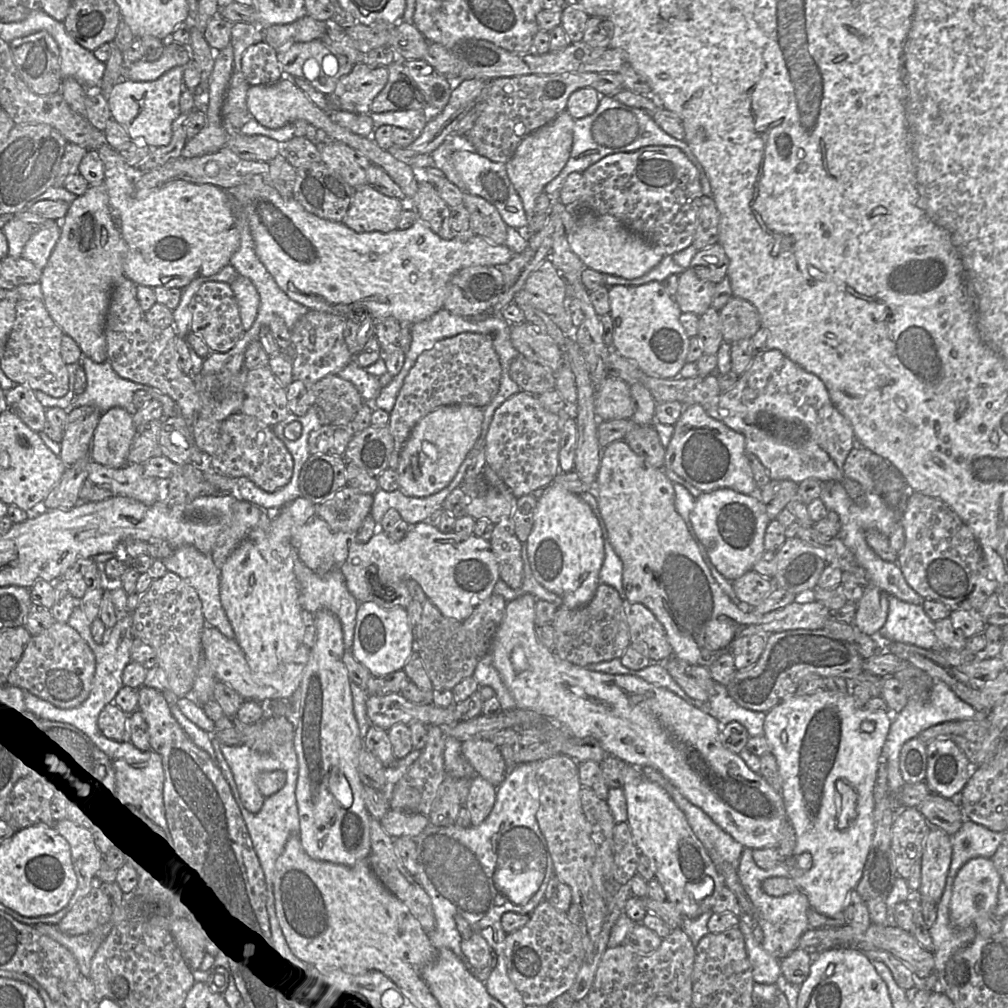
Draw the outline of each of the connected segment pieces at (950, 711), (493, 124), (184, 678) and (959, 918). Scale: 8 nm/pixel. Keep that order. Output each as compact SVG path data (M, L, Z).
M935 681L931 693L926 700L909 698L907 704L900 712L893 713L891 726L882 748L882 757L887 760L887 777L890 795L893 797L905 784L899 768L899 757L902 746L908 740L918 737L922 731L937 724L955 720L969 720L973 719L975 715L976 710L961 700L942 681Z
M619 72L527 74L492 79L477 97L477 101L482 102L483 109L465 137L479 155L493 162L506 164L527 135L566 110L569 96L584 87L594 88L600 96L615 96L624 89Z
M170 571L152 581L132 613L133 637L154 649L157 665L165 672L168 689L177 698L191 695L202 658L202 632L205 626L202 603L197 592L181 577Z
M977 857L969 860L958 871L952 888L949 904L949 920L956 929L963 929L972 925L979 915L994 912L1000 883L1002 882L993 861L989 858Z

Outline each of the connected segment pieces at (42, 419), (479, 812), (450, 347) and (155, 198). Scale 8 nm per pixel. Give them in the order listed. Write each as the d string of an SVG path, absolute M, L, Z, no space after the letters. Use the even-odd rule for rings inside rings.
M16 384L10 390L5 391L5 398L9 411L17 415L33 431L43 431L46 422L46 409L32 389Z
M475 775L471 779L465 808L471 817L471 826L480 825L491 813L496 801L497 788L482 777Z
M460 333L439 340L431 349L422 352L405 377L389 413L388 427L394 439L394 447L388 468L397 471L402 447L414 426L425 415L446 405L470 404L484 408L498 393L500 380L501 364L488 335Z
M106 142L99 148L98 153L104 164L105 185L113 217L127 244L124 260L124 274L127 278L137 285L152 288L163 286L183 289L194 279L214 275L230 264L231 257L240 247L240 230L237 219L229 208L225 193L228 188L175 180L138 200L135 197L135 183L127 176L128 165L119 152Z

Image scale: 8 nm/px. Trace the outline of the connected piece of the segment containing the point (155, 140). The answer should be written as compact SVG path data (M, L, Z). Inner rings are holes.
M175 66L154 81L118 81L107 96L112 119L119 123L131 140L151 148L166 146L172 136L172 123L181 114L180 96L183 91L183 66Z

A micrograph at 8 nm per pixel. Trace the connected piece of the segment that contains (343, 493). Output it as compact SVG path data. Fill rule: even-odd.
M345 486L340 489L330 500L316 506L316 514L328 526L337 532L357 533L366 516L371 514L374 494L364 494L359 490Z

